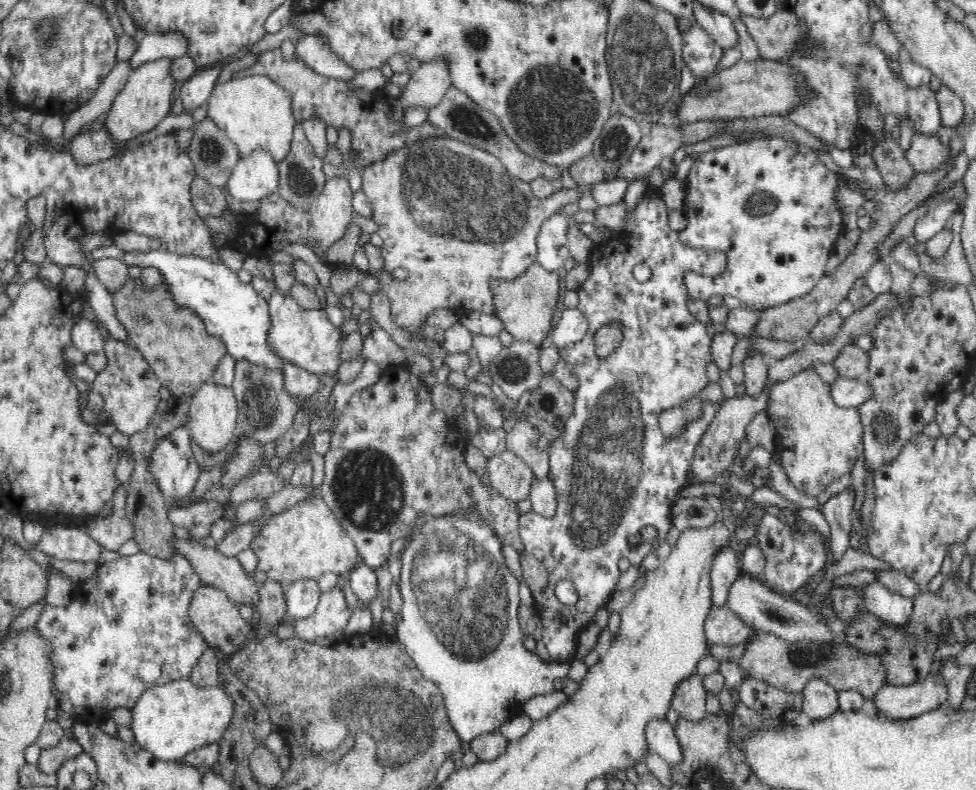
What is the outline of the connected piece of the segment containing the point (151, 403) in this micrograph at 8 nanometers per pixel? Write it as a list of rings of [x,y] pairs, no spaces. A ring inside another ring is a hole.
[[[109,335],[105,339],[104,351],[107,365],[96,375],[93,389],[102,395],[105,411],[112,419],[111,424],[114,424],[124,436],[129,437],[150,426],[161,401],[162,384],[144,355],[132,344],[124,343]]]

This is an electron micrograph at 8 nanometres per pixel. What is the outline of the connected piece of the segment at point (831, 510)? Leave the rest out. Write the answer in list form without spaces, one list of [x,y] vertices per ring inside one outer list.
[[[850,485],[845,492],[832,496],[828,502],[822,504],[822,514],[831,529],[830,554],[836,561],[840,560],[850,548],[849,535],[854,534],[851,524],[851,513],[855,501],[855,492]]]

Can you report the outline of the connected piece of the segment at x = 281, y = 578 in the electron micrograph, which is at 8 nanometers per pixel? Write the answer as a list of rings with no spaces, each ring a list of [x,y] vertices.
[[[319,497],[295,503],[268,518],[249,547],[256,553],[258,568],[266,573],[269,580],[277,581],[282,586],[301,579],[315,580],[325,572],[341,575],[360,562],[354,541]]]

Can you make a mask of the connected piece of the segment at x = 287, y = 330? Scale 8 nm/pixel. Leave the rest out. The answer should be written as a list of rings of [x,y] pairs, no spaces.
[[[277,288],[269,299],[271,327],[267,336],[270,348],[280,358],[303,368],[306,372],[334,376],[337,373],[340,359],[341,344],[344,340],[340,335],[340,327],[334,326],[326,317],[322,308],[306,310],[291,296],[282,294]]]

